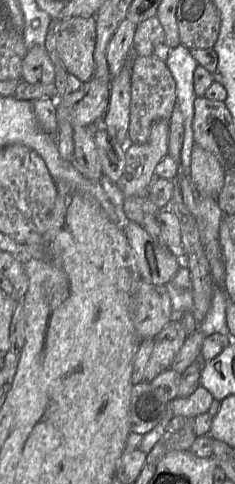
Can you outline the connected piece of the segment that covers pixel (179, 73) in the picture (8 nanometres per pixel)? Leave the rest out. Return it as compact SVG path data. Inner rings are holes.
M180 44L171 49L166 61L169 70L176 82L177 106L184 116L184 141L180 155L179 166L183 175L190 177L190 163L194 147L194 102L197 98L194 91L194 72L198 62L194 59L191 51Z

